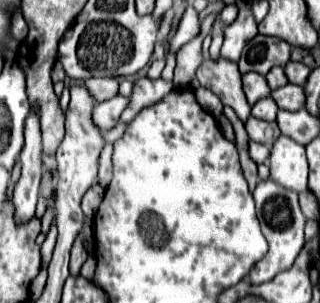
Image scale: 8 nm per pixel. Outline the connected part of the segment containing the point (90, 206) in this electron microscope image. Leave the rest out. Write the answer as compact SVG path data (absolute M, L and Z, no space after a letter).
M94 183L86 195L82 197L82 211L85 216L93 216L98 210L98 205L102 203L102 197L104 197L104 187L100 183Z

